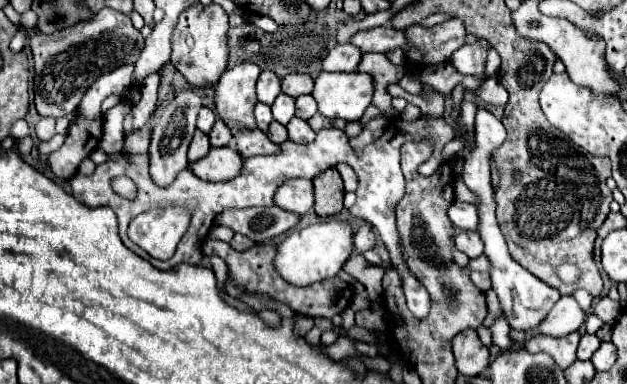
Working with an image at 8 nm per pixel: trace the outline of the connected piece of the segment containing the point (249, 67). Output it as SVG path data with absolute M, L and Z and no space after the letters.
M239 63L233 69L227 69L217 87L215 87L215 105L219 117L227 123L233 121L243 127L255 127L253 107L257 103L255 83L261 69L251 63Z

